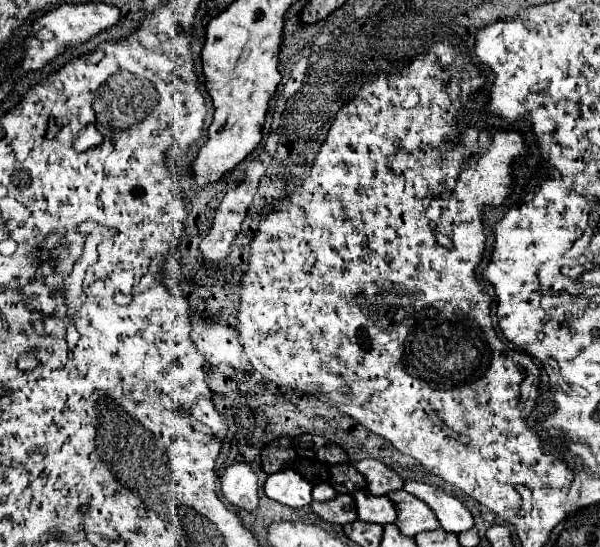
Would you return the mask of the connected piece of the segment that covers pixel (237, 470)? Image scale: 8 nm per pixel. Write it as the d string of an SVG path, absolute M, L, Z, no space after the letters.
M233 463L221 477L223 497L237 509L257 509L257 475L249 463Z

